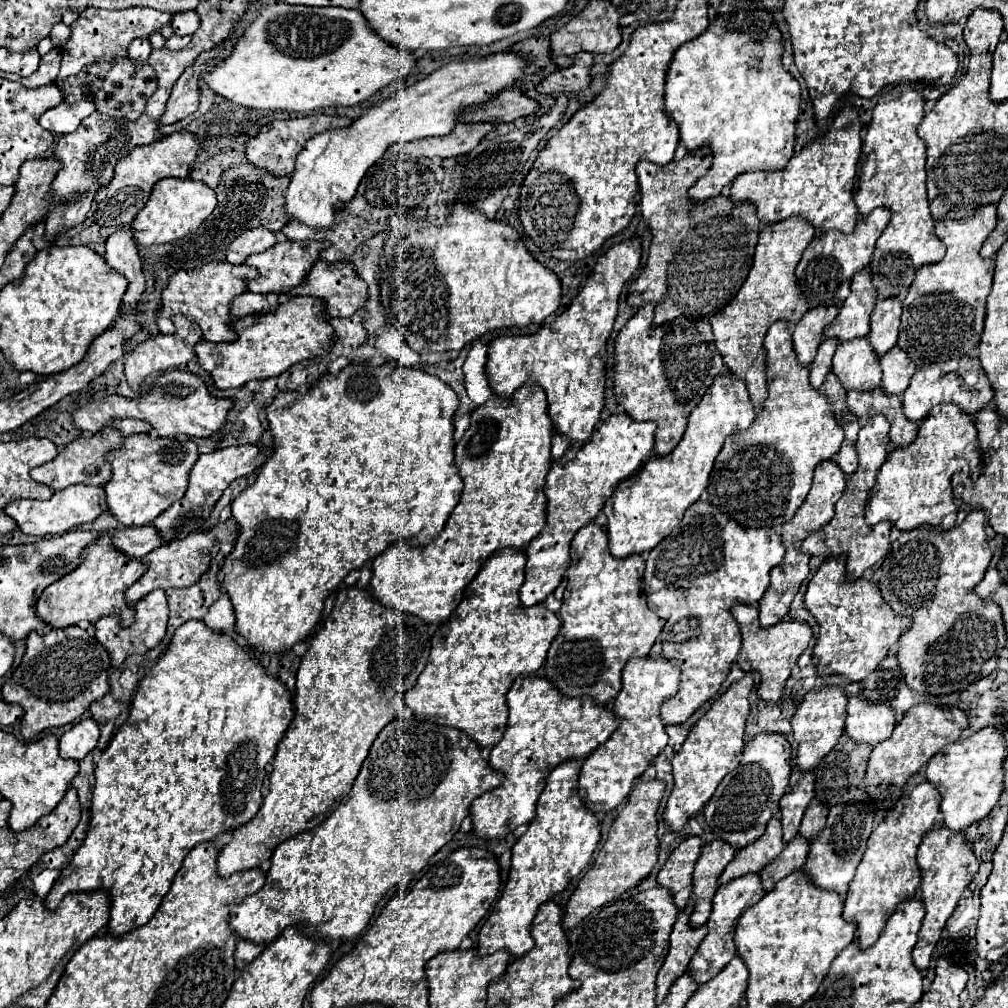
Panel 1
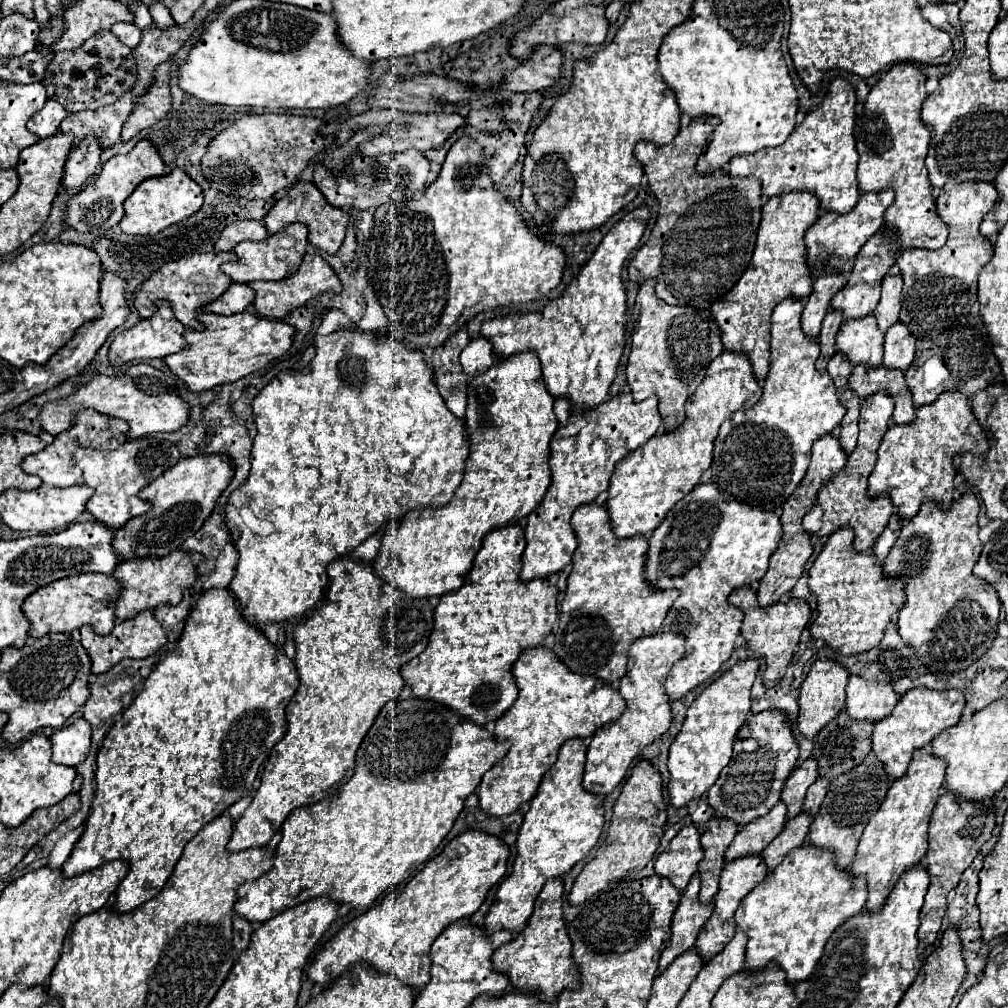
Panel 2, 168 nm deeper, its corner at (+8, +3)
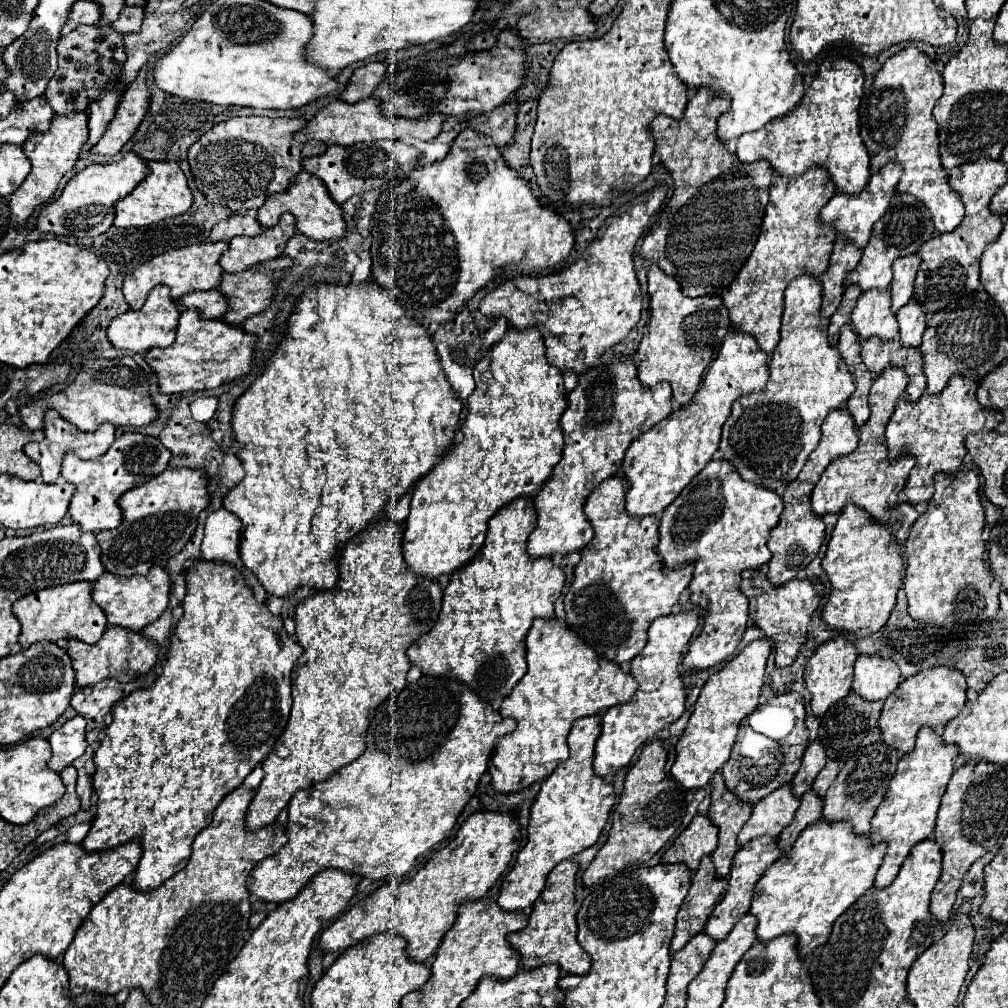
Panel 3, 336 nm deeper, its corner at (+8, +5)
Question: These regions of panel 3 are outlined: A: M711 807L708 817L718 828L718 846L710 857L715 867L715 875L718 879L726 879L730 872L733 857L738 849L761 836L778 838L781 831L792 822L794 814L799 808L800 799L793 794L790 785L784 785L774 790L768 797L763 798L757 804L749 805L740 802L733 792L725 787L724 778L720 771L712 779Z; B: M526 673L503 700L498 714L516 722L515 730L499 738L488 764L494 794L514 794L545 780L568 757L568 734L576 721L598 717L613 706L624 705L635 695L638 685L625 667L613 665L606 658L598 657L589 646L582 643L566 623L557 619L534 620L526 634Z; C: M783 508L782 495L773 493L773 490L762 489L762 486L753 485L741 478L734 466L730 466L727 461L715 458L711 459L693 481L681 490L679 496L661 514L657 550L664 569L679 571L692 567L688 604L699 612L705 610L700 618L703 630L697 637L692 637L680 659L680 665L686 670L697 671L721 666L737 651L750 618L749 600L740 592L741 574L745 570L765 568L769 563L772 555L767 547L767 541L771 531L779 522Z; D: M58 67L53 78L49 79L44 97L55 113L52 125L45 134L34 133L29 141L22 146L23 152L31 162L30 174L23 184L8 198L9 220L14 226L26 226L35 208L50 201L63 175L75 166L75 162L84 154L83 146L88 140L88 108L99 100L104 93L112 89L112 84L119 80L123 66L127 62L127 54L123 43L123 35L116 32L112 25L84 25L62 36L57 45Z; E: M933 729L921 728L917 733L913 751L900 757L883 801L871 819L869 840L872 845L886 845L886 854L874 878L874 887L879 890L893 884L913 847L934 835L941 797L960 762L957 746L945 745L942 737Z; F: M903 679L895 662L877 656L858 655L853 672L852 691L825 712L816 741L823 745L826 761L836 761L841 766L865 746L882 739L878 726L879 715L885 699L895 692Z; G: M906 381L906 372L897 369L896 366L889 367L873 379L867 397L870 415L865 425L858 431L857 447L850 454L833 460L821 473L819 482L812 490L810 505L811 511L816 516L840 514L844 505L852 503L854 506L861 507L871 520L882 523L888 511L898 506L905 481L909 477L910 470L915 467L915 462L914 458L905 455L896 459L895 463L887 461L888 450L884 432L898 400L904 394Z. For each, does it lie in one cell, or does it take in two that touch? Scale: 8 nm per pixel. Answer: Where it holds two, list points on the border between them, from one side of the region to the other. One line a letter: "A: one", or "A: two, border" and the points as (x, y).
A: two, border (752, 805), (749, 816), (736, 835), (736, 846), (738, 848)
B: one
C: one
D: two, border (55, 113), (62, 116), (67, 116), (73, 112), (87, 113)
E: one
F: two, border (851, 692), (856, 693), (863, 700), (883, 701)
G: one

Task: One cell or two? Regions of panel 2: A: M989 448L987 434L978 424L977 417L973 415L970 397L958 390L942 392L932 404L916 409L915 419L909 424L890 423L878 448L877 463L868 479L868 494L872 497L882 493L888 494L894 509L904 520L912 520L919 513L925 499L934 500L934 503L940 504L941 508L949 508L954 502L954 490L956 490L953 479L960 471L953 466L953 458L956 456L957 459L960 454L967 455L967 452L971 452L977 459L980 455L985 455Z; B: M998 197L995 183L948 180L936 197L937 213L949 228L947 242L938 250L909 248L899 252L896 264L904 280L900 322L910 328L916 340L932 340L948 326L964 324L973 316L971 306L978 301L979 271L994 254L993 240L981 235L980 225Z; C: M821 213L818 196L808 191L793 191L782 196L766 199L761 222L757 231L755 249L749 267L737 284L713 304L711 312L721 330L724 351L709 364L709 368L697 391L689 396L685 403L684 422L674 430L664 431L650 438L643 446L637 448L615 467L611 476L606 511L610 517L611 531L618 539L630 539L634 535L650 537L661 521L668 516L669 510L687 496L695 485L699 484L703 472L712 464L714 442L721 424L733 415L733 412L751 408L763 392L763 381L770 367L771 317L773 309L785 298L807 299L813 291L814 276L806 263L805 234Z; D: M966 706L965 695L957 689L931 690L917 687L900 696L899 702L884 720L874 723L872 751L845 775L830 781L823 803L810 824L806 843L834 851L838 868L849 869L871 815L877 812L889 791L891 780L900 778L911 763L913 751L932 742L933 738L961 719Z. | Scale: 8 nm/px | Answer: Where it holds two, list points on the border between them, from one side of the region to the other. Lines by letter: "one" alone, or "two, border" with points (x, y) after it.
A: one
B: one
C: two, border (724, 349), (744, 353), (748, 357), (753, 374), (762, 382)
D: two, border (872, 750), (882, 764), (891, 779)

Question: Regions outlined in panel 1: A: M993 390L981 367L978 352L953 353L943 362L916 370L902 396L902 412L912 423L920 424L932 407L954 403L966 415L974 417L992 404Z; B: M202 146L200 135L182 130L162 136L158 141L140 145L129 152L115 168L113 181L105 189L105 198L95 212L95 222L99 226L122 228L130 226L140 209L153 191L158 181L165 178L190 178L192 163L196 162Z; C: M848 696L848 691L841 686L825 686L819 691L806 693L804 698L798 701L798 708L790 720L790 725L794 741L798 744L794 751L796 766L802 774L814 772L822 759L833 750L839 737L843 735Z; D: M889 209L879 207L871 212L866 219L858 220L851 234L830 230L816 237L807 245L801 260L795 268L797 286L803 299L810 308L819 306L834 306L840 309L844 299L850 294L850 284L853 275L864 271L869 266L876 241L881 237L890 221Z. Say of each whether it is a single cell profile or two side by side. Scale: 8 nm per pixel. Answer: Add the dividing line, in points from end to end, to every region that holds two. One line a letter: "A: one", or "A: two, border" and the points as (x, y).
A: one
B: one
C: one
D: one

